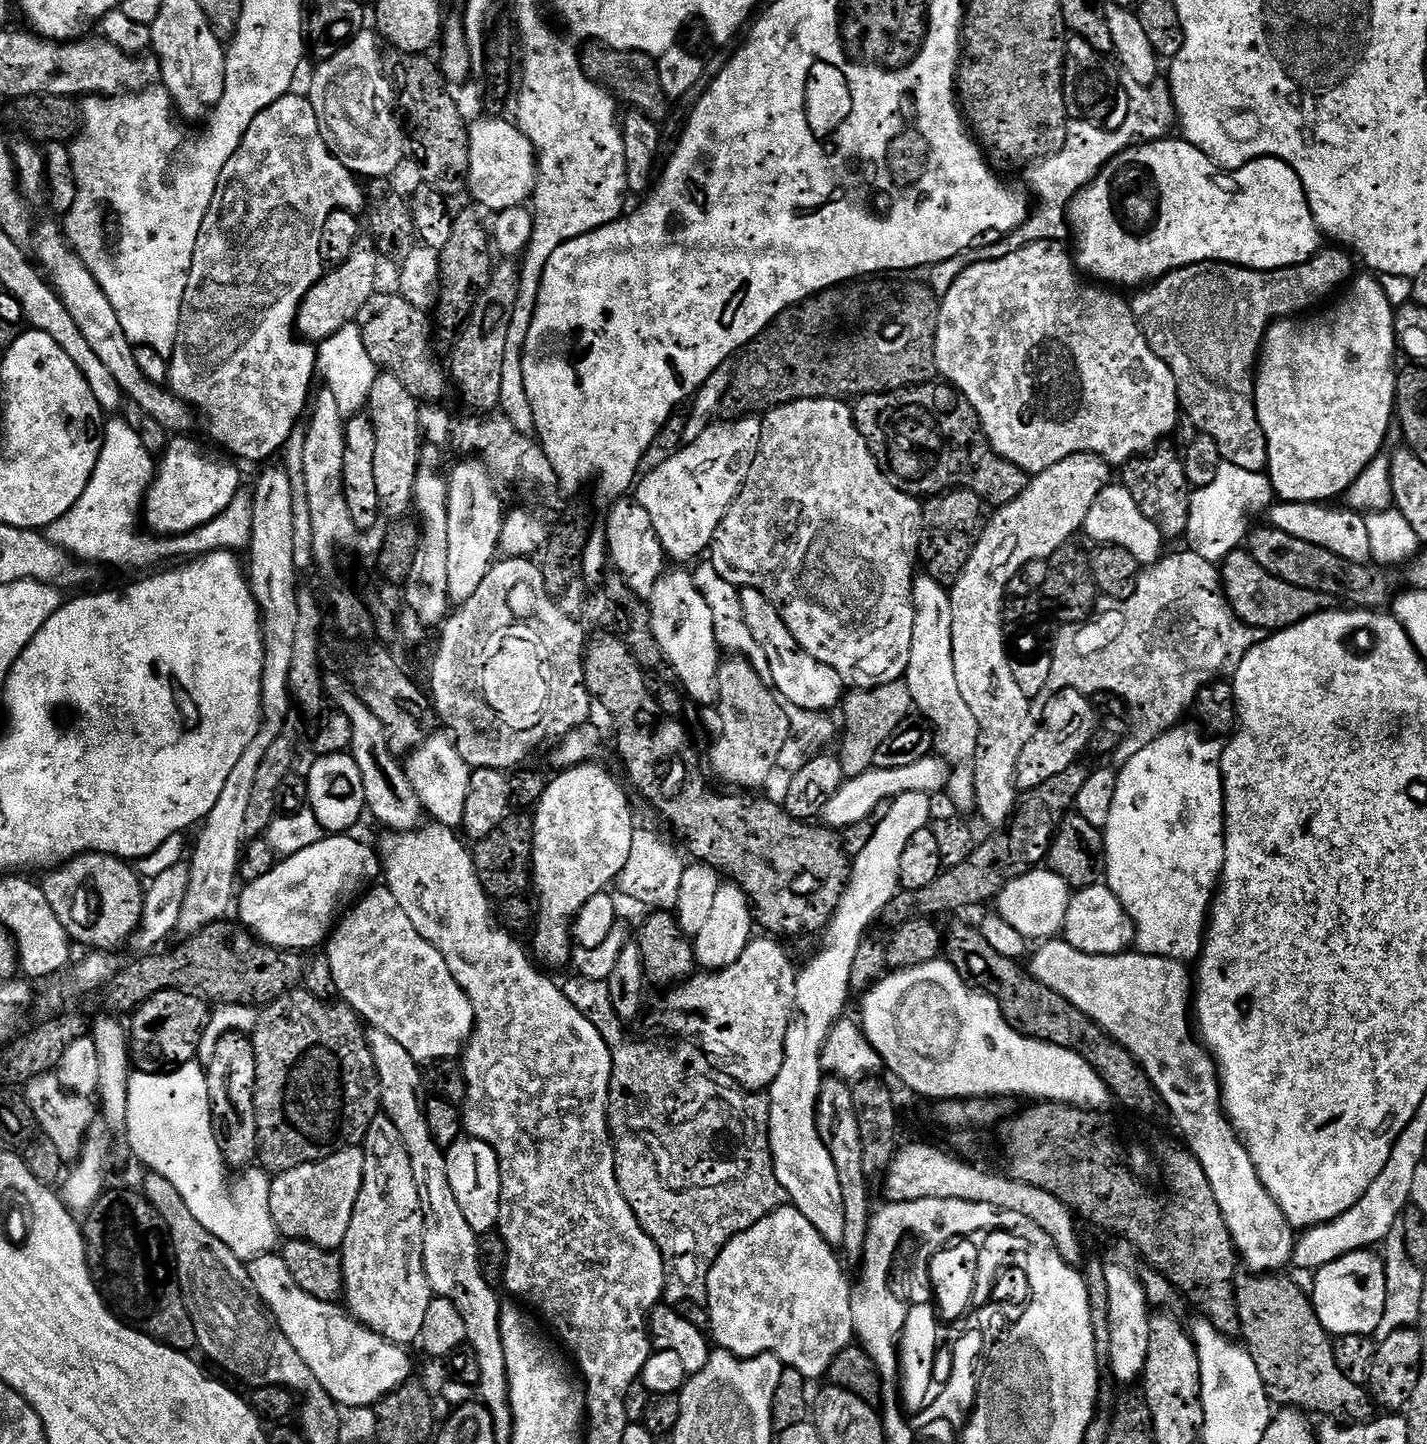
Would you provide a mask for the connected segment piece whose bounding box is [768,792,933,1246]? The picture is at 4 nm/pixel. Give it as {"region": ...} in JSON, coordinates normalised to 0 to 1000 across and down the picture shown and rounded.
{"region":[[[638,548],[625,555],[624,564],[621,564],[618,572],[612,575],[612,580],[607,583],[607,589],[596,596],[594,613],[586,632],[577,643],[577,652],[572,663],[560,671],[558,700],[551,715],[548,741],[545,741],[540,754],[538,783],[545,819],[551,824],[554,836],[560,838],[568,849],[576,855],[577,859],[584,863],[590,862],[593,840],[590,838],[590,823],[587,810],[584,810],[584,802],[582,802],[582,796],[579,796],[576,788],[573,788],[572,764],[576,747],[575,733],[582,713],[592,703],[591,697],[597,687],[596,671],[598,670],[598,661],[601,661],[601,655],[609,648],[608,642],[616,638],[617,632],[631,617],[629,600],[632,597],[632,589],[635,589],[635,583],[638,583],[643,575],[651,573],[654,567],[653,554],[650,548]]]}

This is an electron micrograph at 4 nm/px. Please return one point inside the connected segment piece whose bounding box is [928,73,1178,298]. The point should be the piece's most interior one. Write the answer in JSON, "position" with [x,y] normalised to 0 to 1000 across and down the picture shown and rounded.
{"position":[762,102]}

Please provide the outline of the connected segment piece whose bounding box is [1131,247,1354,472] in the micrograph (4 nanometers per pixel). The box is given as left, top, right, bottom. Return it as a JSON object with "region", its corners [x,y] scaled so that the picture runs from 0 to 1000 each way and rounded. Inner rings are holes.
{"region":[[[930,172],[923,175],[914,183],[893,186],[889,188],[870,186],[868,183],[835,183],[802,199],[798,203],[800,205],[793,208],[793,217],[797,220],[803,237],[823,259],[829,287],[836,291],[841,301],[847,302],[854,309],[858,320],[870,323],[870,325],[884,327],[888,325],[889,310],[881,291],[879,258],[889,226],[895,222],[916,217],[919,215],[916,213],[929,207],[936,199],[941,200],[948,193],[948,178],[944,174],[942,175],[936,172]]]}

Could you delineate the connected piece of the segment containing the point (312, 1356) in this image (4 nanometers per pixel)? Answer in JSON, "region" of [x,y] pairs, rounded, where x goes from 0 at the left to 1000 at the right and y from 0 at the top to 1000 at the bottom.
{"region":[[[198,869],[179,870],[177,873],[173,873],[172,877],[175,882],[175,888],[178,888],[178,893],[181,896],[181,899],[188,905],[191,913],[196,919],[198,924],[200,924],[200,927],[203,927],[203,932],[206,932],[206,935],[209,935],[212,943],[214,943],[214,946],[217,946],[217,952],[220,952],[220,954],[223,954],[226,963],[228,963],[228,965],[231,965],[231,968],[236,972],[242,974],[260,975],[273,966],[277,961],[280,961],[280,959],[285,958],[289,955],[289,942],[283,937],[285,936],[281,931],[275,931],[270,926],[260,922],[256,917],[253,917],[242,908],[238,902],[226,902],[223,899],[220,899],[220,896],[214,896],[214,893],[212,893],[212,891],[209,891],[209,888],[206,888],[206,884],[200,877]]]}

